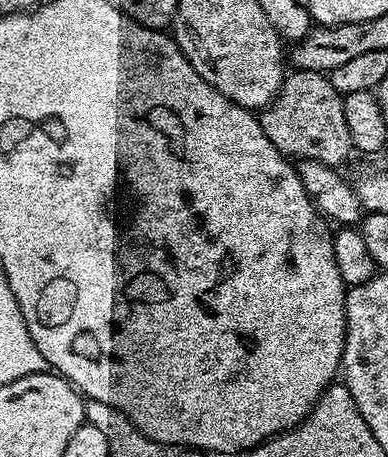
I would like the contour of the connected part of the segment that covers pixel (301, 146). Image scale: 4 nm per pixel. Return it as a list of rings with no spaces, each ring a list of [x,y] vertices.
[[[291,70],[284,75],[281,90],[275,96],[275,101],[258,113],[261,130],[265,130],[265,138],[277,146],[282,156],[294,158],[296,161],[312,160],[332,166],[343,166],[347,155],[352,155],[349,126],[345,122],[345,106],[343,96],[331,85],[330,79],[321,72],[301,72]]]

